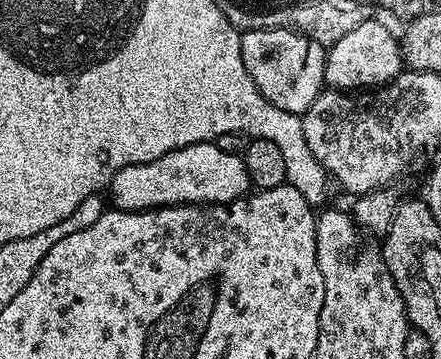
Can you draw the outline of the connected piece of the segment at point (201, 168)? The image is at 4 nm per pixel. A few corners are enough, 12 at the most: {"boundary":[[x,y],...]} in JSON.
{"boundary":[[216,142],[119,169],[118,211],[233,203],[244,158]]}

